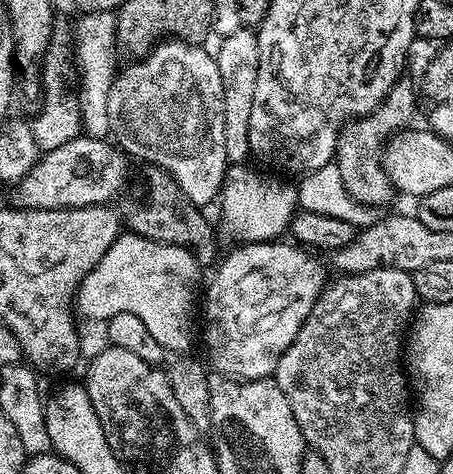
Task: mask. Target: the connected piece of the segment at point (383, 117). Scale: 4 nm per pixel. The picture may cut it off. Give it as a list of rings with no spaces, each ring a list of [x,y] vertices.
[[[408,77],[398,79],[385,102],[374,113],[350,120],[342,127],[337,137],[334,162],[340,169],[344,187],[352,194],[353,199],[361,204],[384,207],[384,204],[394,197],[391,179],[383,168],[382,154],[393,135],[413,124],[411,121],[416,113],[416,93],[413,86],[415,87],[413,80]]]

